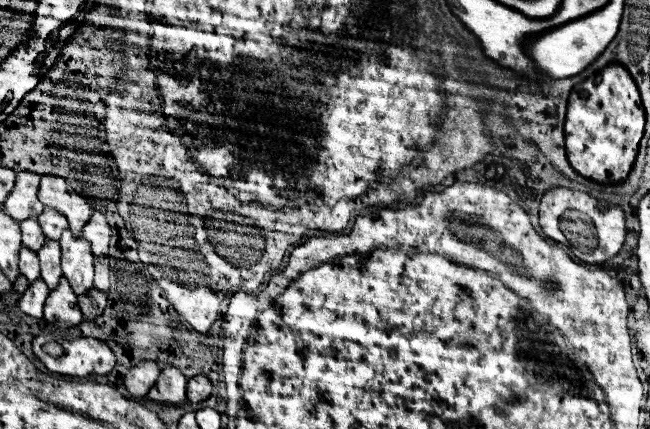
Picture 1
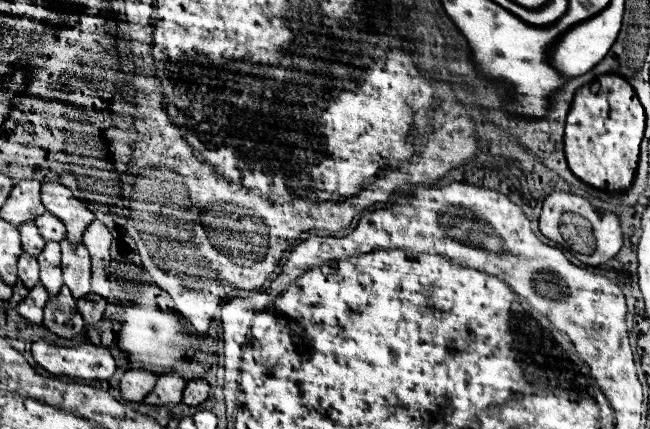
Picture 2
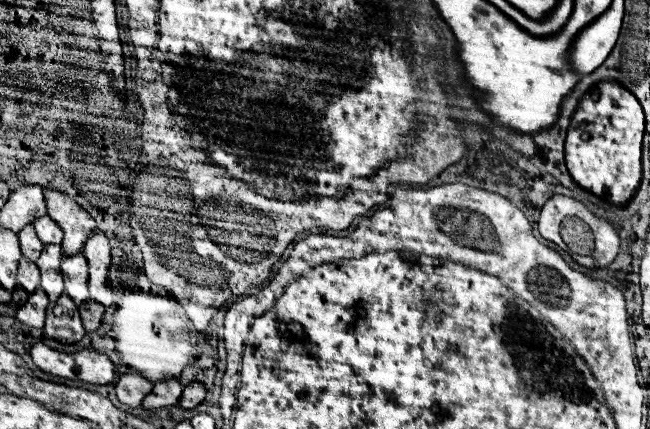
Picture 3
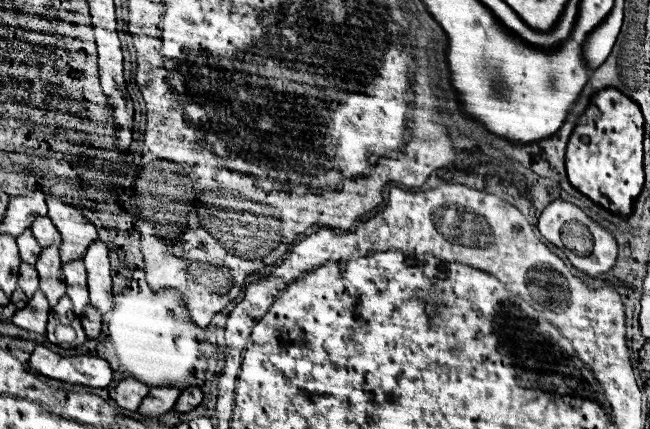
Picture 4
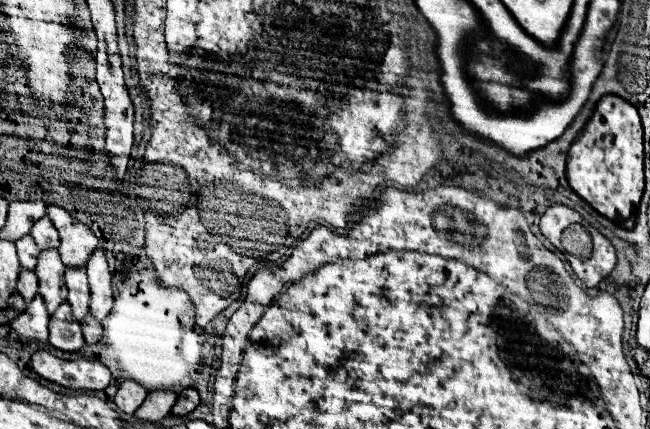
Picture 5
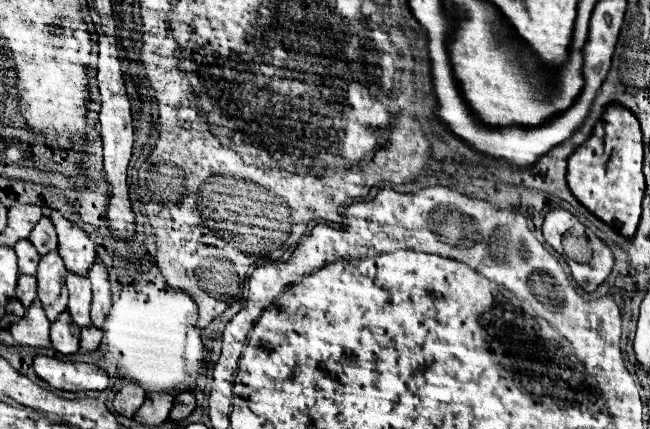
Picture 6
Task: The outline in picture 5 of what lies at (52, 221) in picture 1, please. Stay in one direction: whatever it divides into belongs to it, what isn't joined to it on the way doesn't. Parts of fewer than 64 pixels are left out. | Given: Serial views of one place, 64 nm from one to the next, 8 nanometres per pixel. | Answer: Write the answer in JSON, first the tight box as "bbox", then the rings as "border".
{"bbox":[30,216,60,250],"border":[[[44,216],[42,220],[36,220],[34,226],[32,226],[32,230],[30,230],[30,234],[36,240],[36,244],[38,244],[40,250],[48,250],[48,248],[58,248],[60,246],[58,232],[56,232],[56,228],[50,222],[48,216]]]}

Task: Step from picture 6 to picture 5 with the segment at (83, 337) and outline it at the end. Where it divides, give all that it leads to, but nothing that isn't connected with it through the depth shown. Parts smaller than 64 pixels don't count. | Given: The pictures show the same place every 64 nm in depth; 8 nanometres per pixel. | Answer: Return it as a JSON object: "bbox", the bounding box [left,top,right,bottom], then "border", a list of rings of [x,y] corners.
{"bbox":[82,312,102,344],"border":[[[90,312],[86,314],[86,318],[82,322],[82,332],[84,332],[86,344],[96,344],[102,338],[102,326]]]}

